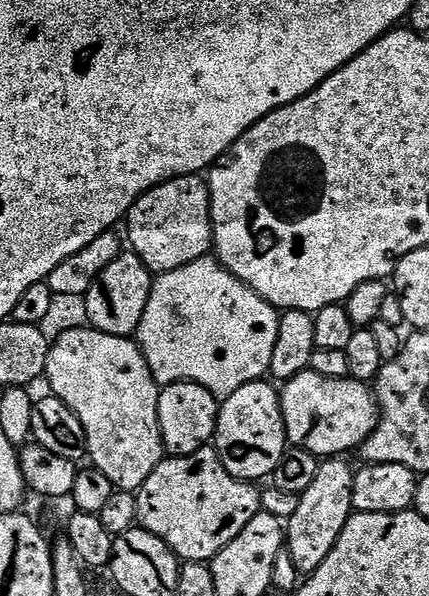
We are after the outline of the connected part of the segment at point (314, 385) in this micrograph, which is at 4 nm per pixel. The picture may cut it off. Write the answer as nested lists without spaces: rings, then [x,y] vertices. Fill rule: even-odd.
[[[307,369],[296,377],[285,380],[280,398],[287,444],[290,447],[304,449],[315,457],[342,457],[347,454],[345,451],[357,452],[378,424],[378,401],[374,398],[373,390],[367,384],[349,377],[344,379],[320,377],[320,373]]]

